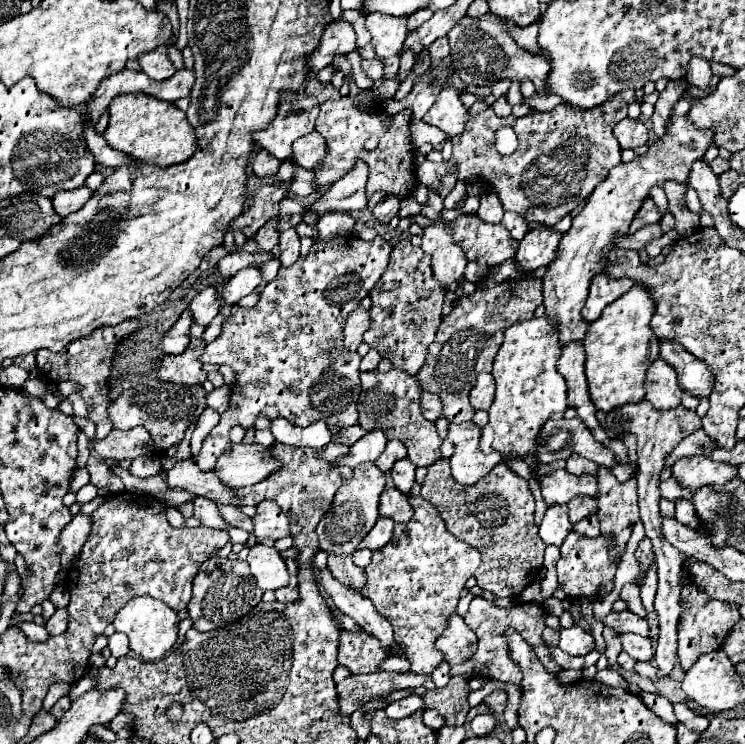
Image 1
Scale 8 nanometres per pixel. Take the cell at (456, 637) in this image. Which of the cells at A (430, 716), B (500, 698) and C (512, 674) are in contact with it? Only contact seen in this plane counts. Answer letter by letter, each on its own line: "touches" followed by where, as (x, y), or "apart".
A: apart
B: apart
C: touches (475, 645)

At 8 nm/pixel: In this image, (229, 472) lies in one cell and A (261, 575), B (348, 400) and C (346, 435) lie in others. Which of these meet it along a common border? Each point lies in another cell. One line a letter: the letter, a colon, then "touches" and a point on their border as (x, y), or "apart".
A: apart
B: touches (220, 455)
C: apart

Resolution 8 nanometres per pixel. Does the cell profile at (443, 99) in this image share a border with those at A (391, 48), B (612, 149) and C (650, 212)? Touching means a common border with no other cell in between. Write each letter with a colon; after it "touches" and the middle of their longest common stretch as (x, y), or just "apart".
A: apart
B: touches (464, 128)
C: apart

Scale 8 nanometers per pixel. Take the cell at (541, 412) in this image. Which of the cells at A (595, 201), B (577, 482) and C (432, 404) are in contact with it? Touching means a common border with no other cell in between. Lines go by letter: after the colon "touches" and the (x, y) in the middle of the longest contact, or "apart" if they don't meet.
A: touches (556, 329)
B: apart
C: apart

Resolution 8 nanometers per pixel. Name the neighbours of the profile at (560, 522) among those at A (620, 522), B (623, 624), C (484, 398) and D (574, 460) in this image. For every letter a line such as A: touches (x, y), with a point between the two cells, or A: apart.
A: apart
B: apart
C: apart
D: apart

